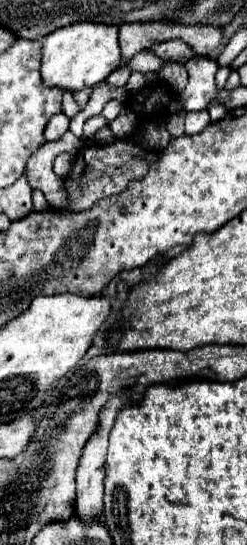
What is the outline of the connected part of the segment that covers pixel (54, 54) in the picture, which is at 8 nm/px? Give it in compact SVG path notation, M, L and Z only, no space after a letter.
M78 22L64 26L64 30L54 30L48 38L42 40L42 82L48 88L60 88L68 92L78 92L92 88L98 82L106 80L120 64L120 46L118 46L118 28L94 22Z

